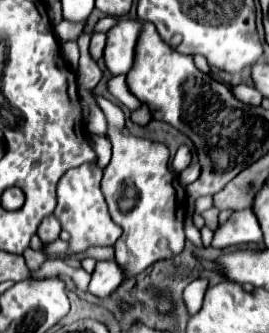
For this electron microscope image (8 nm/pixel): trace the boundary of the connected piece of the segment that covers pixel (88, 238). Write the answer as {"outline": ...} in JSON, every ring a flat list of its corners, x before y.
{"outline":[[97,161,95,163,83,163,75,169,69,169,57,185,59,203,55,209,55,217,59,217,61,227,71,235,67,255,83,253,89,247,113,245,121,235,121,227,109,217,107,203,105,203,105,197,101,193,101,187,99,187,101,175,103,175,103,171,97,165]]}

